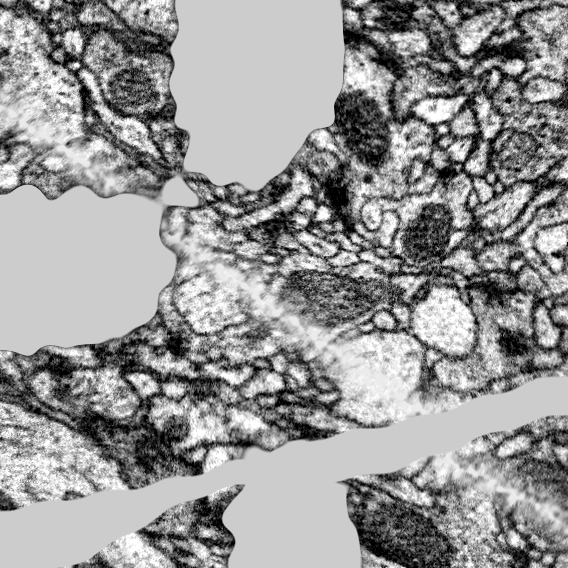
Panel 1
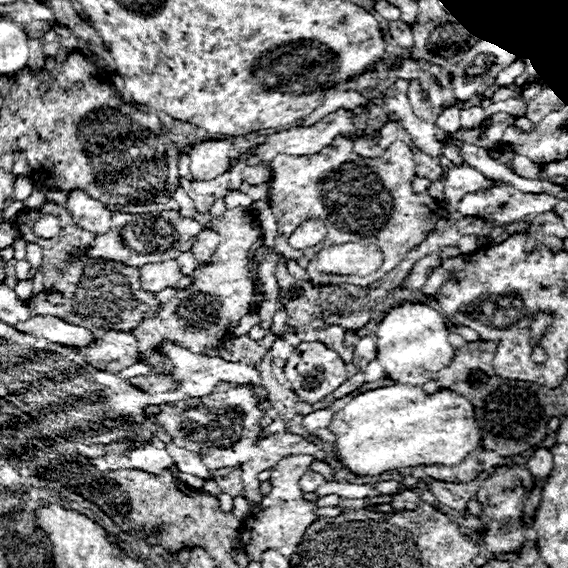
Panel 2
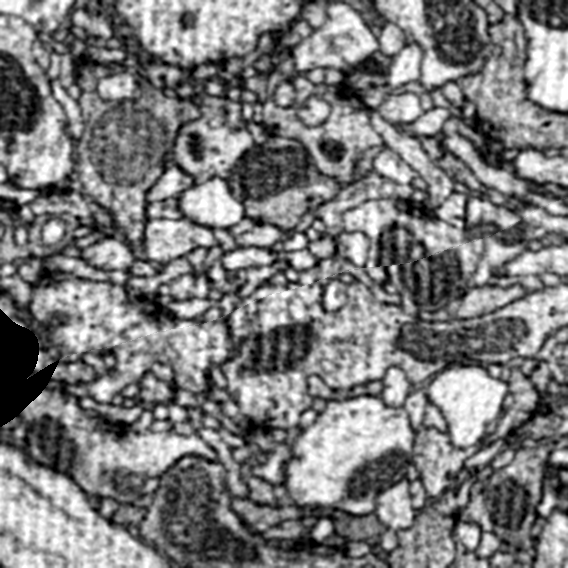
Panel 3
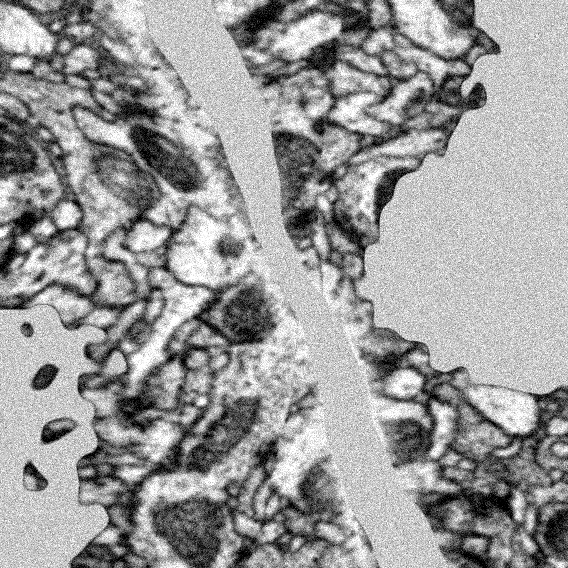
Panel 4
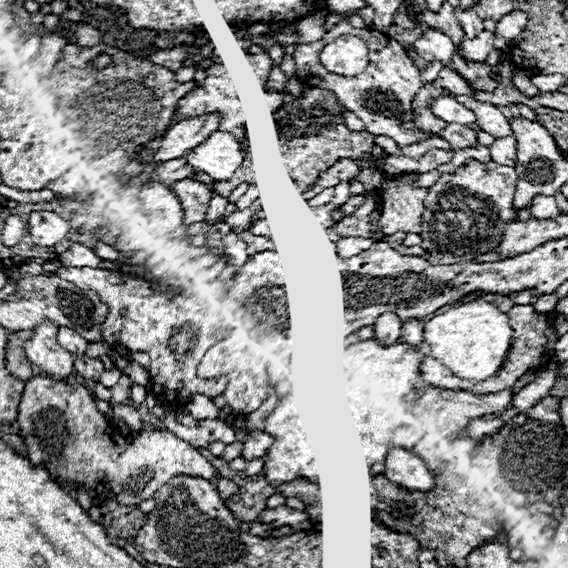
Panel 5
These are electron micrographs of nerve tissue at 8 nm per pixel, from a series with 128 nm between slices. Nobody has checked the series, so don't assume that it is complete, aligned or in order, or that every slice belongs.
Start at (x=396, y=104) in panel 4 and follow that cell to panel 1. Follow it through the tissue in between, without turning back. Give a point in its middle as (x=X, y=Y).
(x=468, y=40)

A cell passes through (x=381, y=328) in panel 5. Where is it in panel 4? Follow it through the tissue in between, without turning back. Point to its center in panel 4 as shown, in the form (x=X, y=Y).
(x=403, y=384)

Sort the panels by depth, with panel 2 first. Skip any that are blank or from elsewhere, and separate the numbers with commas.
2, 1, 5, 3, 4

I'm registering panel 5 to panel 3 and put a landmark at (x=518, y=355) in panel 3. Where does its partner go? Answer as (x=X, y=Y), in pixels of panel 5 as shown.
(x=529, y=297)

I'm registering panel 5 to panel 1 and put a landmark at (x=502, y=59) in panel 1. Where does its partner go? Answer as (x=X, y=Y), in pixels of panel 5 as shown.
(x=518, y=66)

